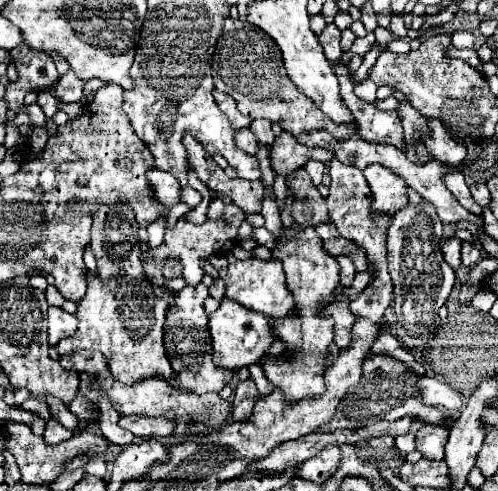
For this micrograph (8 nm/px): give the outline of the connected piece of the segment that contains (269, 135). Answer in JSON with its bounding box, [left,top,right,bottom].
[250,120,274,142]

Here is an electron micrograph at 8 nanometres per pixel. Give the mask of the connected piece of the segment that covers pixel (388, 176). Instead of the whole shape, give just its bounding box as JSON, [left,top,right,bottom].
[362,164,408,214]

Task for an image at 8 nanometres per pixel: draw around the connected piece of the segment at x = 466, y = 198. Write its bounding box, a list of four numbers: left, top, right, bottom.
[442,170,480,212]

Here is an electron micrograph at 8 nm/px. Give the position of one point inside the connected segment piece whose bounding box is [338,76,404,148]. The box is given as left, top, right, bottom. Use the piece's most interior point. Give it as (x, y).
(372, 124)

